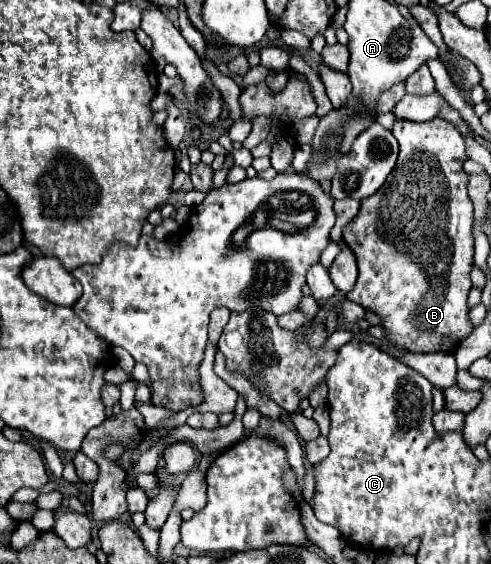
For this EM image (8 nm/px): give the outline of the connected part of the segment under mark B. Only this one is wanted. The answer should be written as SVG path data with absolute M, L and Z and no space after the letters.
M396 118L392 134L400 144L396 170L372 198L364 198L358 216L344 228L344 242L358 262L358 282L346 298L380 316L386 338L392 344L410 352L440 352L444 338L452 338L452 342L460 344L474 330L468 318L468 292L472 288L470 268L474 258L474 238L470 230L474 208L466 194L466 172L462 170L462 162L468 158L466 146L456 126L442 118L428 122Z

